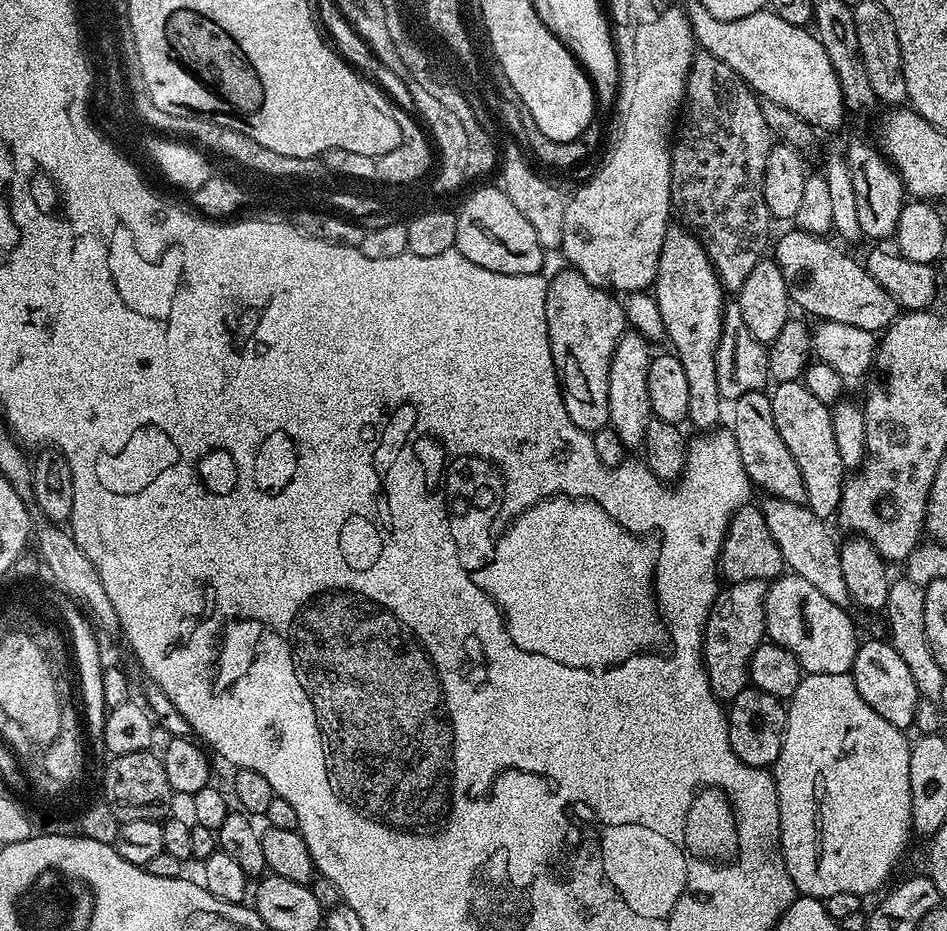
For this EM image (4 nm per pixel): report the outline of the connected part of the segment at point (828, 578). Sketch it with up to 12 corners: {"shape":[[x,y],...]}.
{"shape":[[765,497],[787,569],[849,603],[837,540],[807,505]]}

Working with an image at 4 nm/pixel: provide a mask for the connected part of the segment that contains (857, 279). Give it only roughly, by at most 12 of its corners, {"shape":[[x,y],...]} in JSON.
{"shape":[[791,230],[774,259],[788,299],[879,333],[898,305],[824,236]]}

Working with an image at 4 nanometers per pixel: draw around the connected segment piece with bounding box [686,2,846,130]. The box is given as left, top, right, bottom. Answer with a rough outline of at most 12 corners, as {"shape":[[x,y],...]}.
{"shape":[[686,11],[697,45],[813,129],[846,116],[819,36]]}

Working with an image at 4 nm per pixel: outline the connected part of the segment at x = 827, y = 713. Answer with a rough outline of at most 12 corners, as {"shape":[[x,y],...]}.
{"shape":[[807,673],[774,765],[800,896],[867,897],[912,832],[910,740]]}

